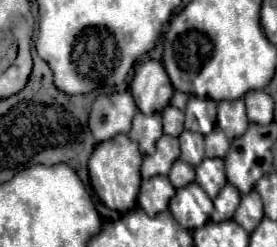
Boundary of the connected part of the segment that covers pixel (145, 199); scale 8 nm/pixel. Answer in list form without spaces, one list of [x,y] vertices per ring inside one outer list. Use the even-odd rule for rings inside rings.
[[[154,176],[152,180],[144,180],[138,196],[138,206],[148,214],[156,216],[168,208],[170,198],[176,194],[170,180],[166,176]]]

